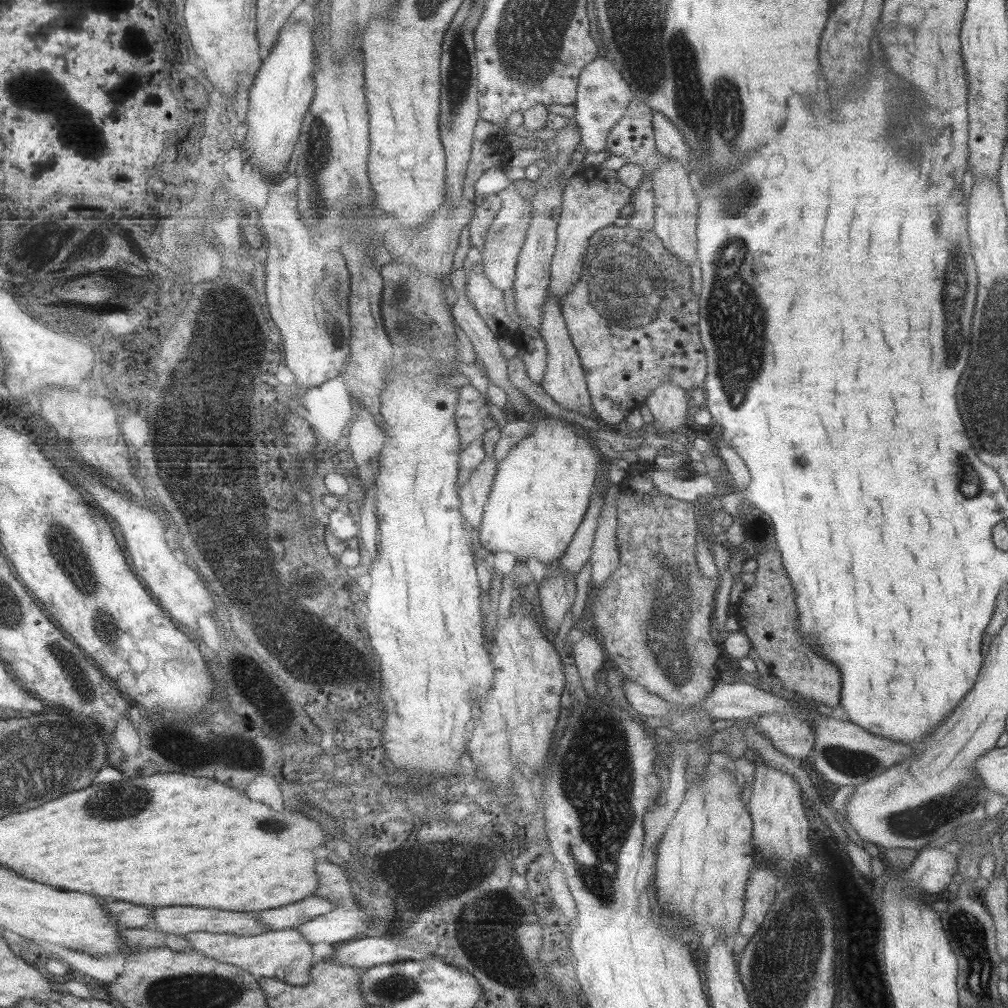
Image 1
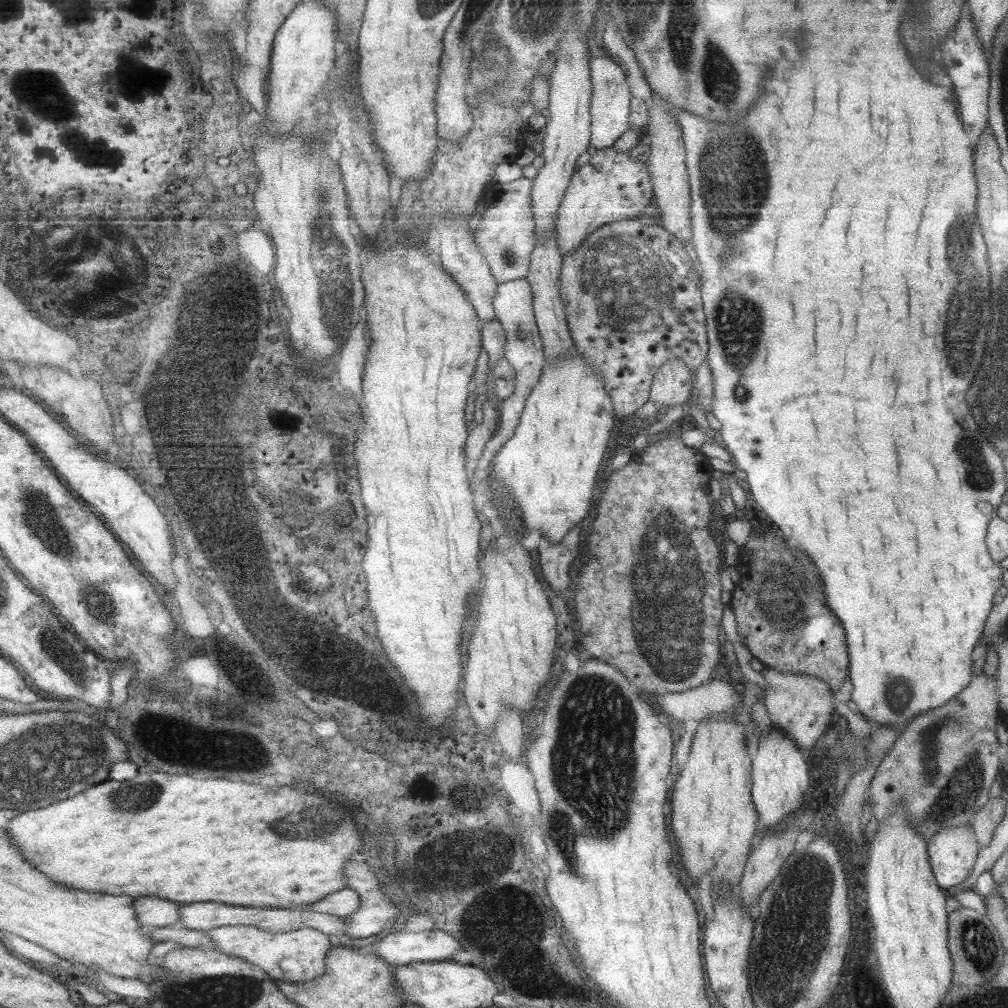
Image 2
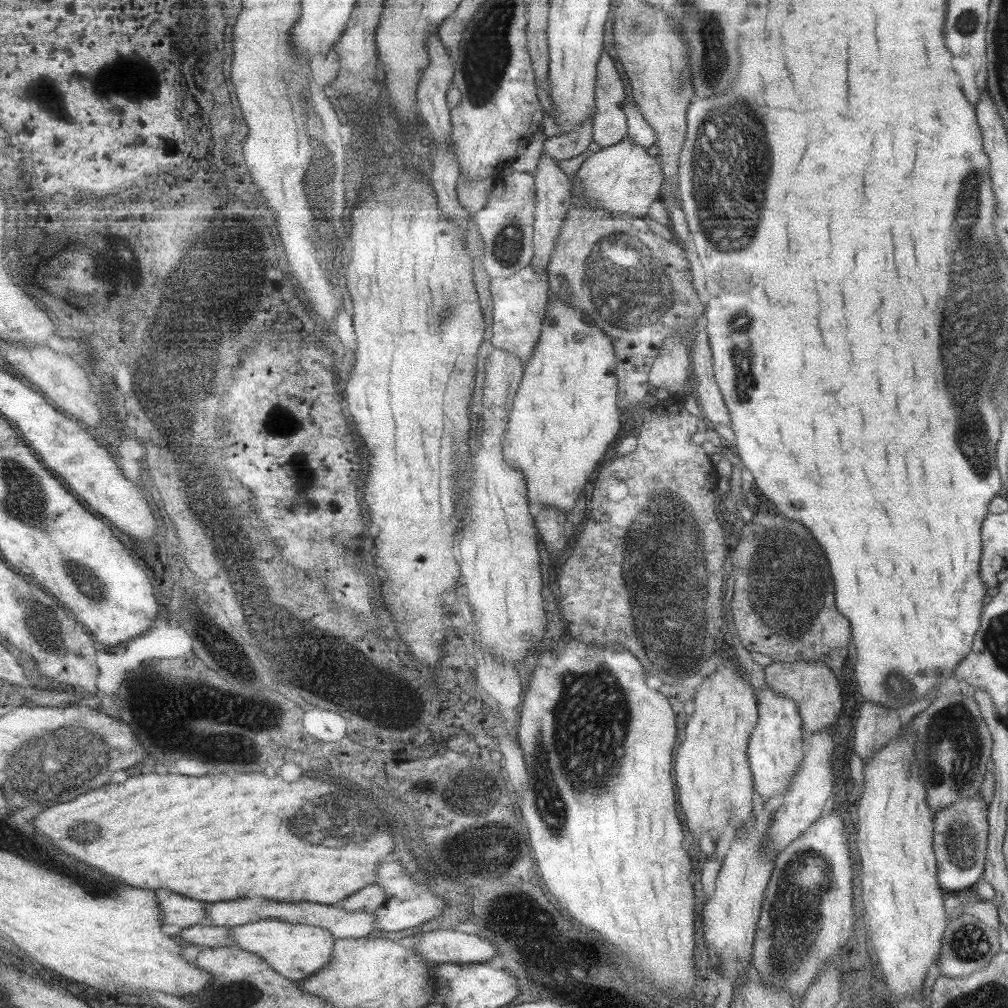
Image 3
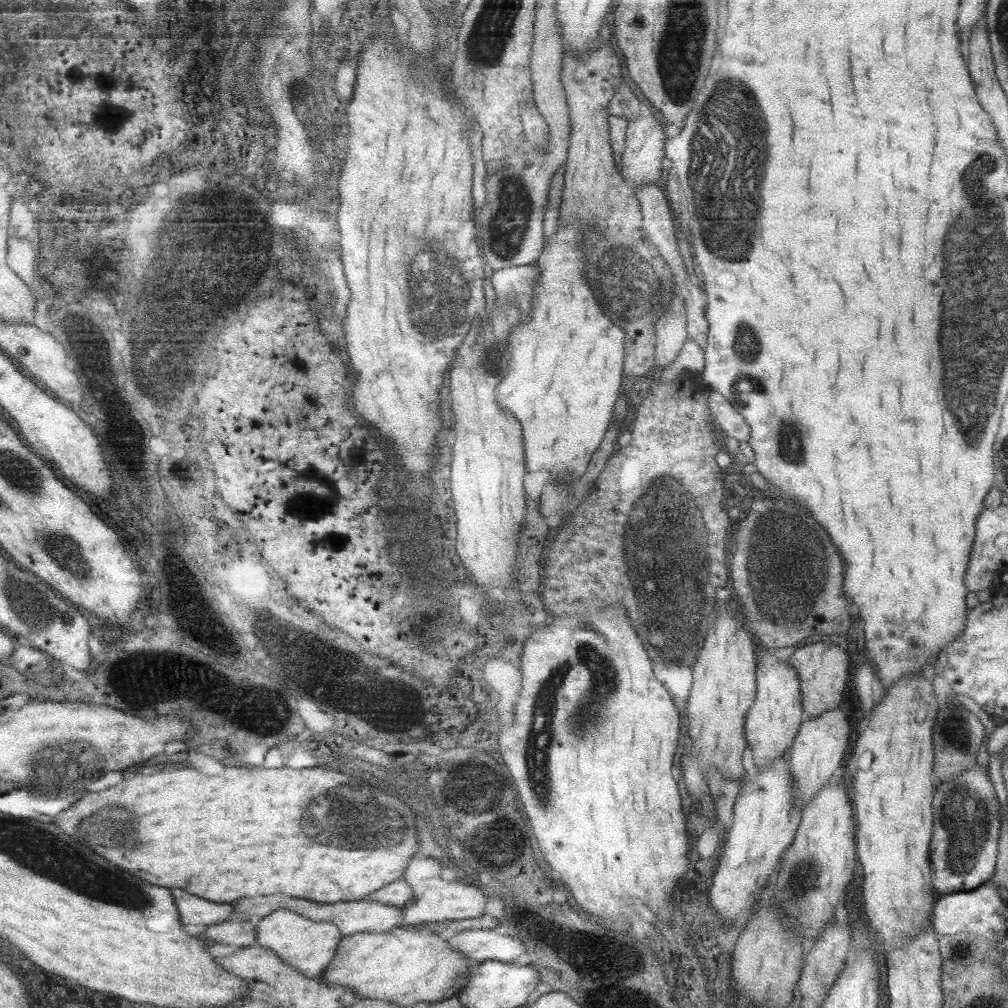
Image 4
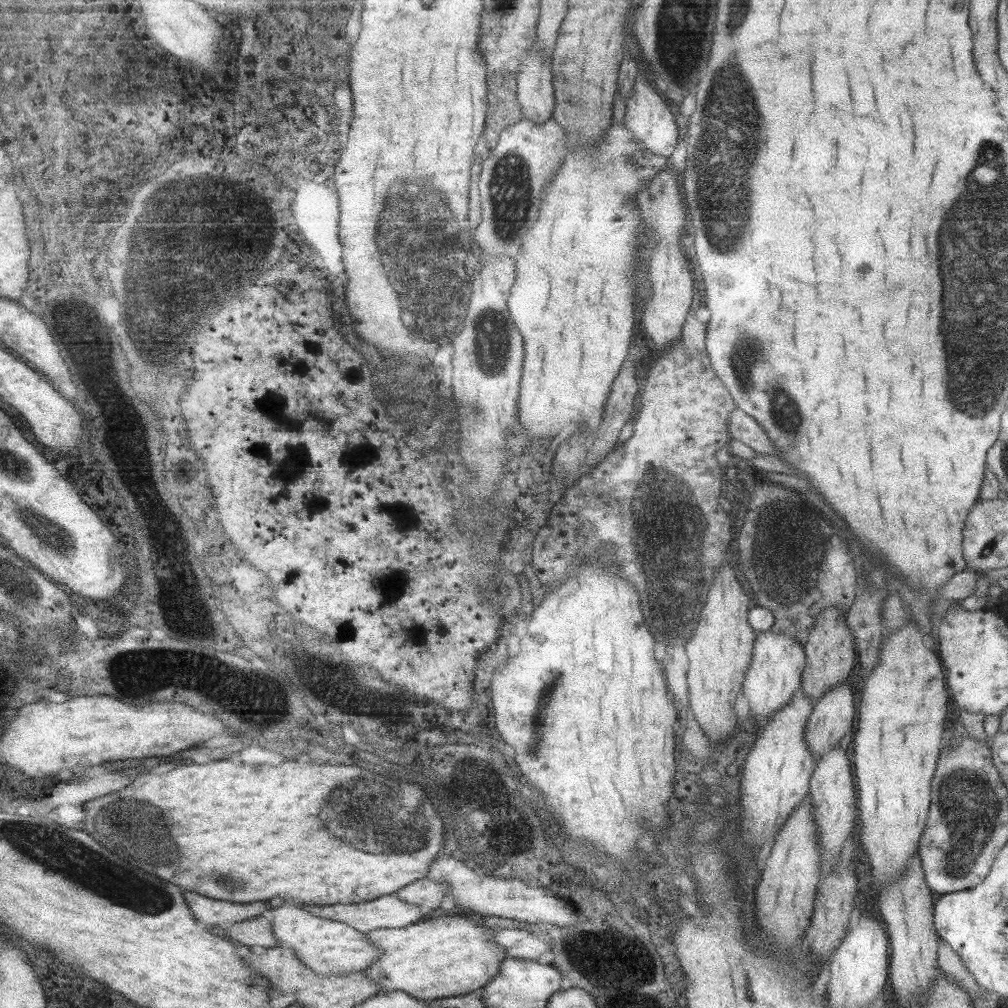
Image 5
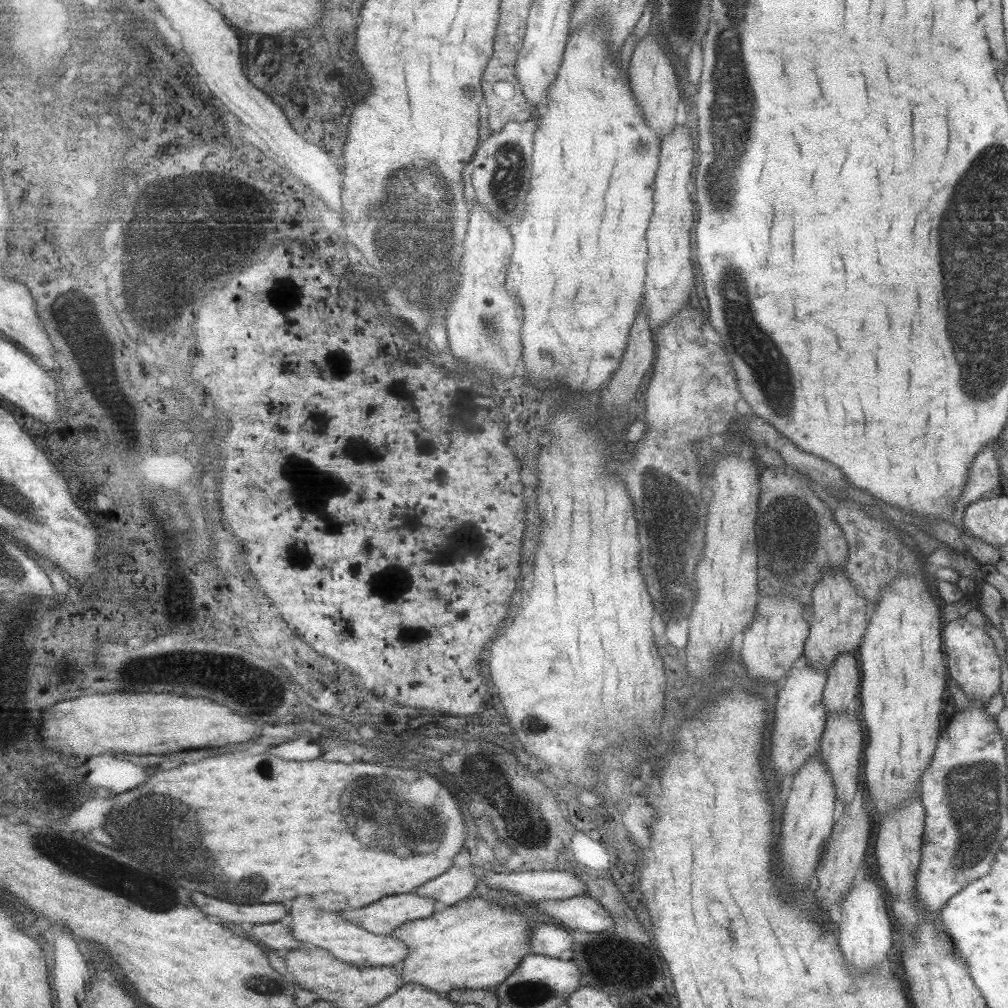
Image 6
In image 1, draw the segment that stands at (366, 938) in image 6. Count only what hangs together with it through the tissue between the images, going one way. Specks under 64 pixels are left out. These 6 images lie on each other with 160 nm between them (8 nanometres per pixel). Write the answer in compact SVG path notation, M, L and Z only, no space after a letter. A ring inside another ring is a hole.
M297 928L269 931L257 935L190 933L185 936L191 949L216 961L227 962L247 970L257 977L277 978L293 986L305 986L311 982L310 970L315 964L312 944Z

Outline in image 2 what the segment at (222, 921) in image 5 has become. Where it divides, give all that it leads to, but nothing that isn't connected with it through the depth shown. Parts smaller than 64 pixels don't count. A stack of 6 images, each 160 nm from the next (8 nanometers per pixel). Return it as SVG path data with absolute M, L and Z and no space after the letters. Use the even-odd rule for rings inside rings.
M143 896L134 900L136 915L141 926L148 928L168 927L174 922L181 922L181 904L155 898L155 896Z

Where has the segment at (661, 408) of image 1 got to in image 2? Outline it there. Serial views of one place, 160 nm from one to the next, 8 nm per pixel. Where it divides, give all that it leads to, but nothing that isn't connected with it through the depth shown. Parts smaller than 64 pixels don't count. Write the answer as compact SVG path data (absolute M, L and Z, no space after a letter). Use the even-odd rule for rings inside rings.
M667 361L653 375L648 401L656 407L681 406L688 407L693 392L693 374L679 361Z

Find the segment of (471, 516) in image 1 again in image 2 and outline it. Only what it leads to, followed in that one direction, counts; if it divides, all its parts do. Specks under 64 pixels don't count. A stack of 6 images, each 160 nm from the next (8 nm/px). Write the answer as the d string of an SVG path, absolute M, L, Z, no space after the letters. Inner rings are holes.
M521 278L500 284L497 289L497 297L494 300L494 308L497 318L501 322L505 332L507 332L507 354L506 358L515 368L518 375L517 392L507 400L502 401L502 411L500 428L496 436L487 444L484 455L478 460L477 468L470 477L470 485L474 492L474 505L479 510L490 507L492 498L492 487L490 486L490 476L492 464L499 454L502 446L509 442L515 429L519 426L521 415L525 410L528 396L533 392L534 386L541 380L543 369L547 366L547 358L544 351L543 337L537 325L535 315L535 300L532 284L526 278Z

